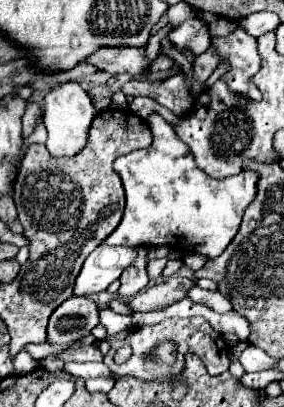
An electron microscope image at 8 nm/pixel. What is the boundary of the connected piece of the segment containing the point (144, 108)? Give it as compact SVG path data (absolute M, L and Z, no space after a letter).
M135 97L129 104L129 109L131 112L137 114L144 120L146 120L149 114L152 112L157 112L169 124L172 124L172 122L175 122L178 119L178 117L174 115L170 110L158 104L156 101L149 97Z

